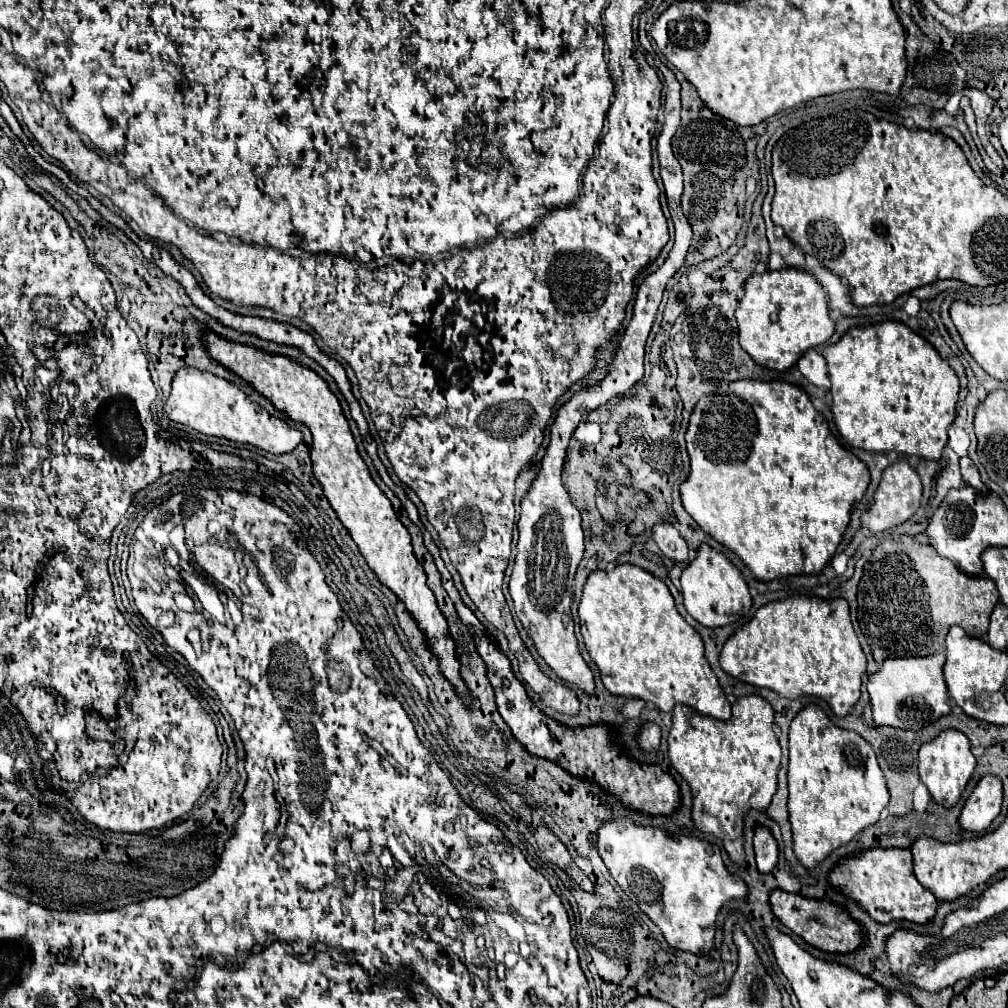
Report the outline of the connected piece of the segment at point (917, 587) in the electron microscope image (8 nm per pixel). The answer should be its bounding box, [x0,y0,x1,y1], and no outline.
[857,534,999,664]

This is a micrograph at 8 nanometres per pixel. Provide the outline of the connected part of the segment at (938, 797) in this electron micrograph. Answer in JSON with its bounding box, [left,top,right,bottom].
[919,730,977,808]

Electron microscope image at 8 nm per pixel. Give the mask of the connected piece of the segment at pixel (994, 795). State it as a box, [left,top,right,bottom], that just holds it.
[959,776,1003,832]

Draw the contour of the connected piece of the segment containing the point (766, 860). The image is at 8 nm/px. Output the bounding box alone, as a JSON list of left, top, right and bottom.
[753,826,779,872]

